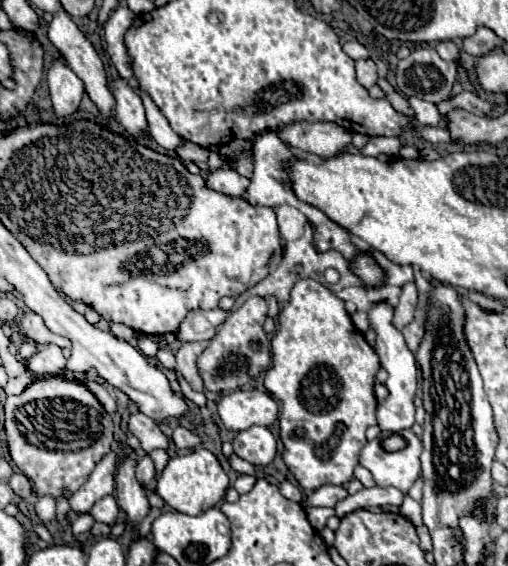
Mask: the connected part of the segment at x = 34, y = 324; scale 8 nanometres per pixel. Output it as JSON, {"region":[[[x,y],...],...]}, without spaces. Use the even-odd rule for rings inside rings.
{"region":[[[26,312],[26,314],[18,320],[18,326],[20,326],[20,332],[22,332],[26,338],[34,340],[36,344],[56,344],[56,346],[60,346],[60,348],[70,348],[68,338],[60,338],[60,336],[52,334],[52,332],[46,328],[44,320],[42,320],[38,314],[34,314],[34,312]]]}

